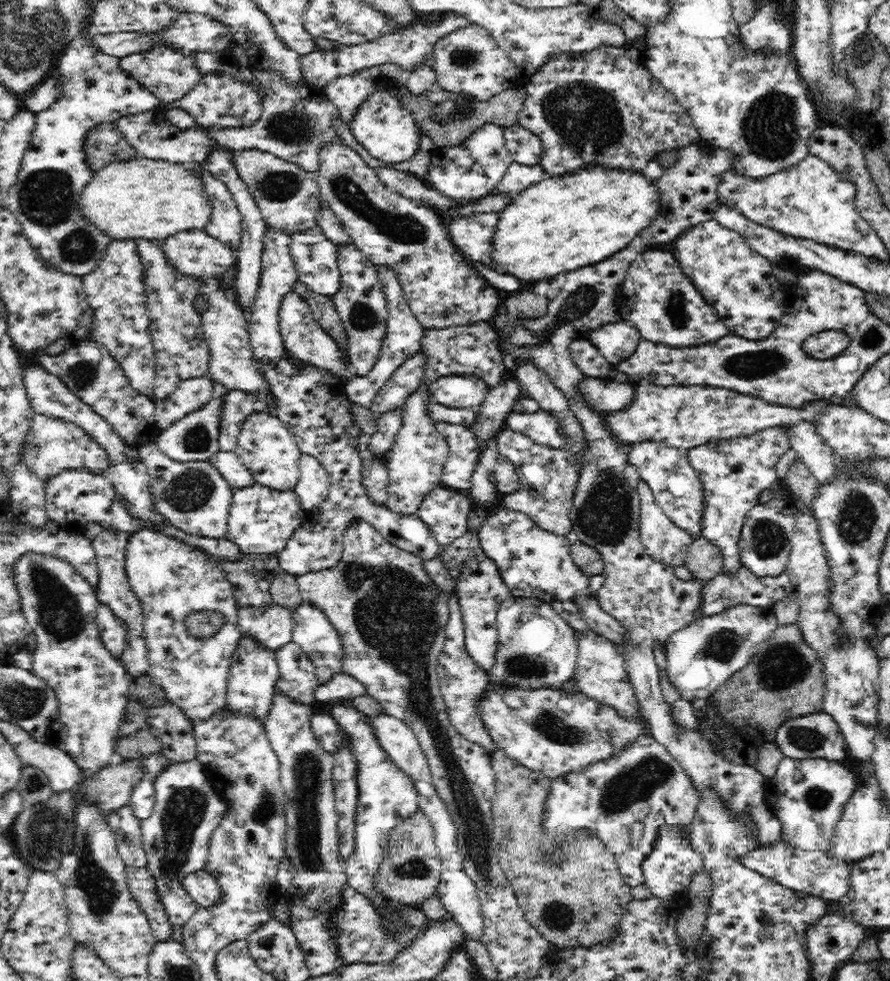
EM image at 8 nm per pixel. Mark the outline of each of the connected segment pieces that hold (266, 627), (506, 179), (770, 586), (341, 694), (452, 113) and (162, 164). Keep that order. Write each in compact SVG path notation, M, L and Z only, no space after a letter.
M276 603L262 609L238 606L237 623L246 640L276 651L291 641L293 611Z
M513 162L506 174L500 180L498 186L492 190L492 195L498 193L504 193L504 195L514 196L520 191L526 190L529 186L540 182L546 178L545 170L542 165L536 164L536 166L524 166Z
M742 567L737 573L734 573L733 577L730 576L730 573L722 572L709 581L703 582L701 600L704 605L701 606L701 610L704 610L704 613L701 616L709 617L741 604L770 607L778 599L783 599L792 590L792 585L790 582L774 582L774 578L754 577L754 574L746 567Z
M334 674L332 680L328 680L322 686L318 685L315 692L315 700L319 702L334 701L338 698L358 698L358 696L366 695L366 687L358 682L349 674Z
M400 82L396 94L404 108L413 114L421 132L426 133L426 136L430 137L439 148L458 146L483 123L494 122L504 127L517 124L526 100L524 90L518 92L512 89L499 92L496 97L489 98L488 101L470 100L470 97L462 96L462 93L448 93L437 87L424 94L411 94Z
M146 157L114 161L93 171L78 200L78 213L114 240L156 240L204 229L210 220L210 201L202 190L196 167Z

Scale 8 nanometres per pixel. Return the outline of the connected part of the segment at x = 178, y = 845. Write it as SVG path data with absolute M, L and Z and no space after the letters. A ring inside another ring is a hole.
M197 759L186 763L170 764L163 771L160 772L160 776L155 776L151 779L155 789L155 803L152 814L141 821L141 831L145 854L148 858L148 866L146 868L155 880L157 897L163 904L172 927L169 940L182 942L182 926L200 908L199 904L182 888L182 879L186 874L200 870L207 864L212 833L218 826L222 815L227 811L229 802L216 793L212 784L208 781L206 773L204 773L204 767Z

